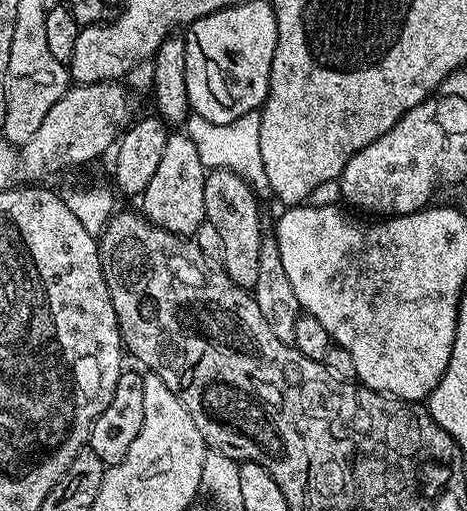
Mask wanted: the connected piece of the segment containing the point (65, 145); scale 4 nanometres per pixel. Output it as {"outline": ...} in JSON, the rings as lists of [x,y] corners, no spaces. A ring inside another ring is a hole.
{"outline":[[[120,81],[70,85],[65,95],[55,100],[51,112],[47,112],[39,132],[19,147],[20,169],[33,177],[30,179],[41,180],[44,174],[57,174],[72,166],[85,166],[100,154],[108,150],[110,153],[130,125],[129,97],[130,91]]]}

